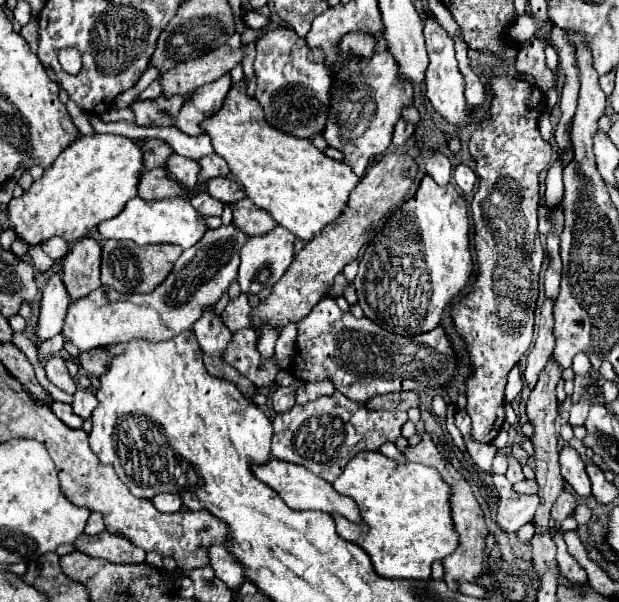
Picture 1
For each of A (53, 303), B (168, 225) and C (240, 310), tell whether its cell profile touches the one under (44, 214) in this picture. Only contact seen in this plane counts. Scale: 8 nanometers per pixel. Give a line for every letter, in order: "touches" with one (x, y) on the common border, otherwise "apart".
A: apart
B: touches (118, 213)
C: apart

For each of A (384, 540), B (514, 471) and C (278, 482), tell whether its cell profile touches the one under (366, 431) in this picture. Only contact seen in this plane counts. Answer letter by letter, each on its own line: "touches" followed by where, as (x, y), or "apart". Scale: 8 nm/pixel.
A: touches (352, 459)
B: apart
C: touches (304, 468)

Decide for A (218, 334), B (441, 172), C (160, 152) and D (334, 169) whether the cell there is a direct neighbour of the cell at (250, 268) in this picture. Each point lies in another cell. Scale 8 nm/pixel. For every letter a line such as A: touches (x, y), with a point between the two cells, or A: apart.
A: apart
B: apart
C: apart
D: touches (287, 229)

